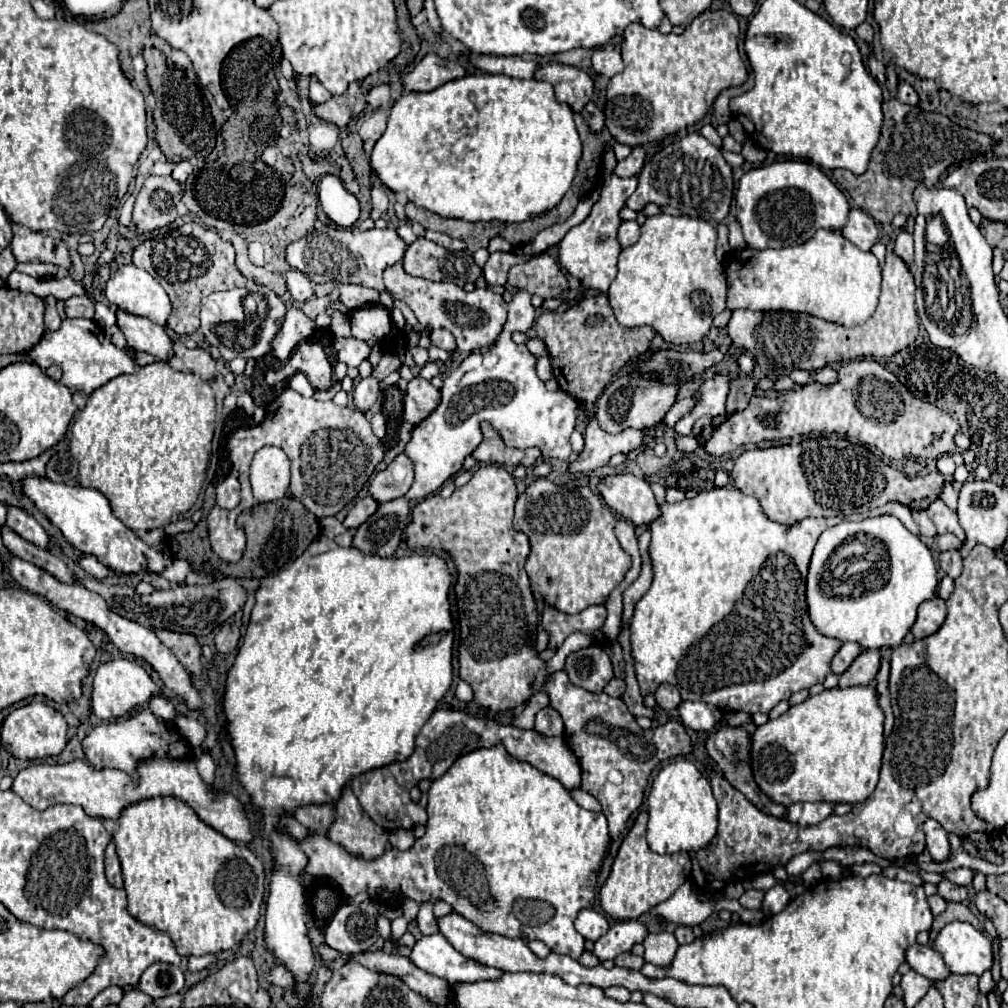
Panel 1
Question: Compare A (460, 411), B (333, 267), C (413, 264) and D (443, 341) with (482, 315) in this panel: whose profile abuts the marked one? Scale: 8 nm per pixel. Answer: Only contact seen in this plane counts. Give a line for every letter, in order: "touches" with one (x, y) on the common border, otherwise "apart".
A: touches (497, 337)
B: touches (384, 272)
C: touches (427, 279)
D: touches (451, 334)

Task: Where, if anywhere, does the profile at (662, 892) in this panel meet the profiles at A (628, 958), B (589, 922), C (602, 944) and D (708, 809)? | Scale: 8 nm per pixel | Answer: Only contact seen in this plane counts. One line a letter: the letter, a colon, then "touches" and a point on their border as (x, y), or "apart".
A: apart
B: touches (607, 915)
C: touches (625, 920)
D: touches (649, 845)

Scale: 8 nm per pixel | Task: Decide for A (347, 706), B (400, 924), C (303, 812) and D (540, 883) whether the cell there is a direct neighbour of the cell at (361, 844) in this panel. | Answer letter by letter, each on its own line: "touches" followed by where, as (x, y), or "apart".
A: touches (340, 793)
B: apart
C: touches (332, 818)
D: touches (353, 852)

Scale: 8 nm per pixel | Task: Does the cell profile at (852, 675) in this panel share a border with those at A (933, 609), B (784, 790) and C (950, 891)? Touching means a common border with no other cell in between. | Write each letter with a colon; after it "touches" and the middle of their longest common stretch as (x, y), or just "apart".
A: apart
B: touches (856, 684)
C: apart

